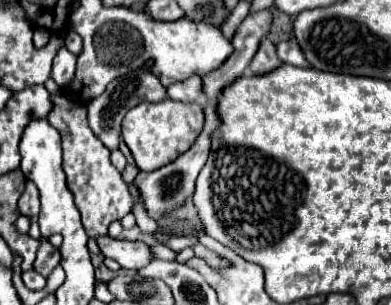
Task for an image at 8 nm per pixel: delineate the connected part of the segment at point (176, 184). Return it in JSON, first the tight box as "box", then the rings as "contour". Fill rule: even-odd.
{"box":[135,102,219,220],"contour":[[[211,102],[207,108],[205,108],[205,128],[203,132],[199,134],[199,138],[195,140],[195,144],[185,152],[181,154],[173,164],[167,164],[163,168],[157,168],[153,172],[139,172],[137,178],[135,178],[135,186],[139,188],[141,192],[141,198],[143,198],[143,206],[147,210],[147,214],[153,218],[153,220],[161,220],[163,216],[171,214],[173,210],[181,208],[185,204],[185,200],[193,194],[195,190],[195,180],[201,172],[201,168],[205,166],[207,162],[207,156],[209,156],[209,134],[217,128],[219,120],[217,120],[217,104]]]}

